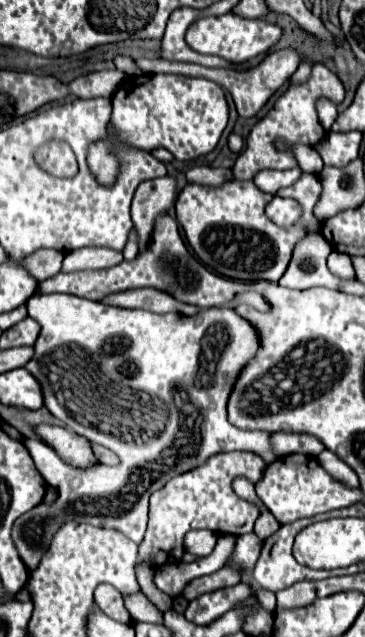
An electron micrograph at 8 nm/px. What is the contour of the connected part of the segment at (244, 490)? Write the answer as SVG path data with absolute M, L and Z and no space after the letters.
M236 478L234 482L232 482L232 486L234 486L234 490L236 490L236 494L238 496L242 496L242 498L246 498L246 500L250 500L250 502L256 502L258 504L258 508L260 508L260 512L264 512L266 508L264 508L264 504L258 500L258 496L256 496L256 492L254 492L254 484L252 482L248 482L246 478Z

